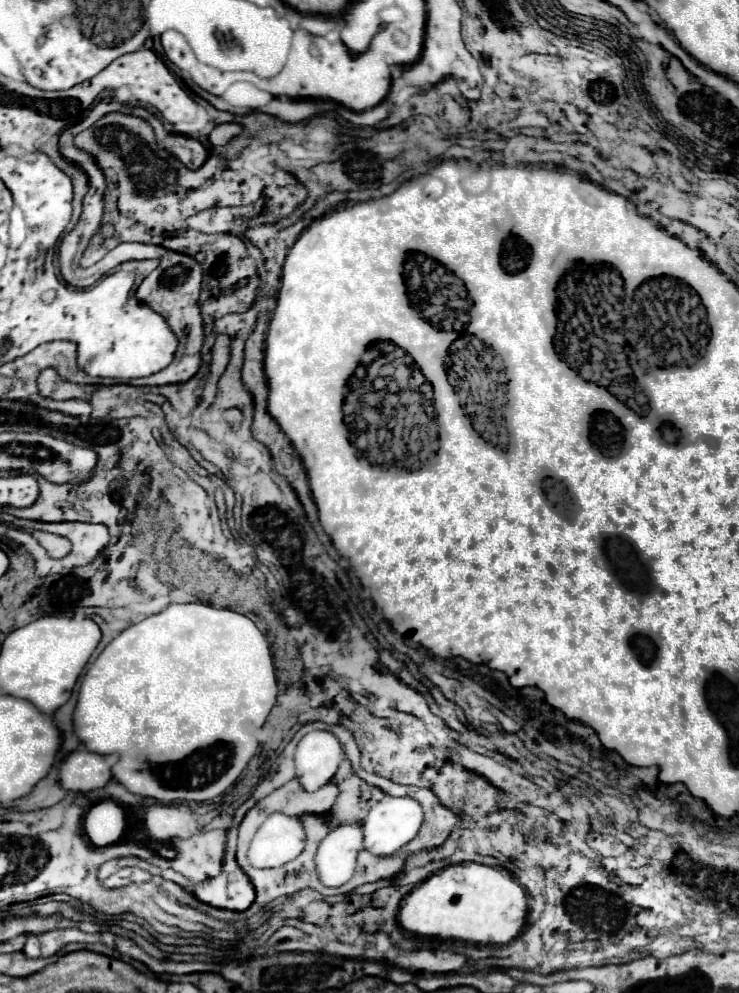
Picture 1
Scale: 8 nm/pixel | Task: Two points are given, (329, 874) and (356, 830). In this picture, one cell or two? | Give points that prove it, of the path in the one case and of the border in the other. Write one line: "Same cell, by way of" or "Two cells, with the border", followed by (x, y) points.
Same cell, by way of (339, 852)

